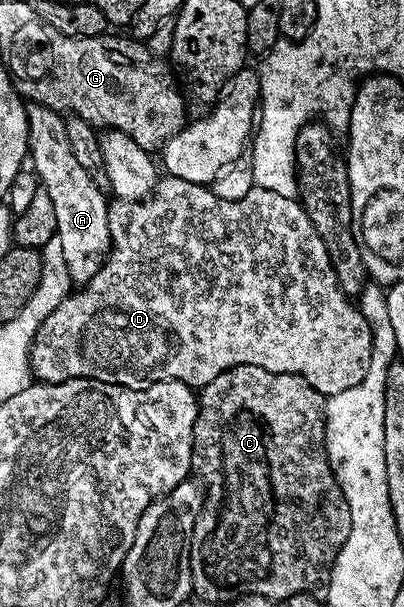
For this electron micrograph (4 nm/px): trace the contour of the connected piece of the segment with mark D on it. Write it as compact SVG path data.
M165 174L158 179L149 199L114 199L109 204L109 243L109 254L101 269L90 278L88 284L59 303L39 326L29 356L32 375L38 381L58 384L70 378L80 378L102 380L124 388L143 388L146 384L157 384L160 380L178 380L194 390L200 390L228 368L254 364L272 372L295 372L326 398L343 390L351 390L351 386L359 386L359 382L363 382L371 362L373 331L360 307L339 286L327 246L318 240L311 218L307 218L304 208L296 199L283 198L283 194L275 194L275 190L254 186L243 198L221 200L204 184Z

